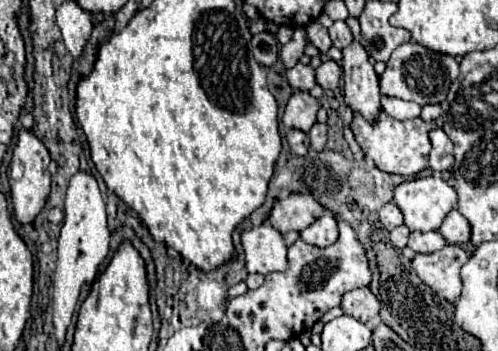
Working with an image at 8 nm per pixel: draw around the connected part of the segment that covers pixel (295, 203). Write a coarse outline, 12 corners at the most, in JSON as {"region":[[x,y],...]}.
{"region":[[311,194],[277,200],[269,224],[287,234],[313,224],[325,208]]}

